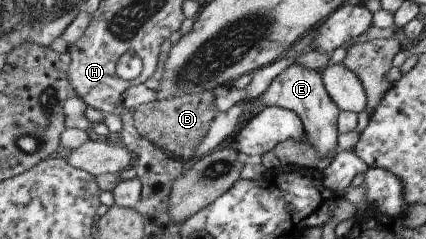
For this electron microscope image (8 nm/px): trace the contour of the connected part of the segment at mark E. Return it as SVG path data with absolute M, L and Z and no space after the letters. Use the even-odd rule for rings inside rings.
M298 62L290 64L282 70L271 82L264 93L259 95L259 103L266 106L278 106L295 111L305 125L308 141L312 142L323 156L334 156L338 151L340 107L328 93L323 80L323 71L307 68Z

